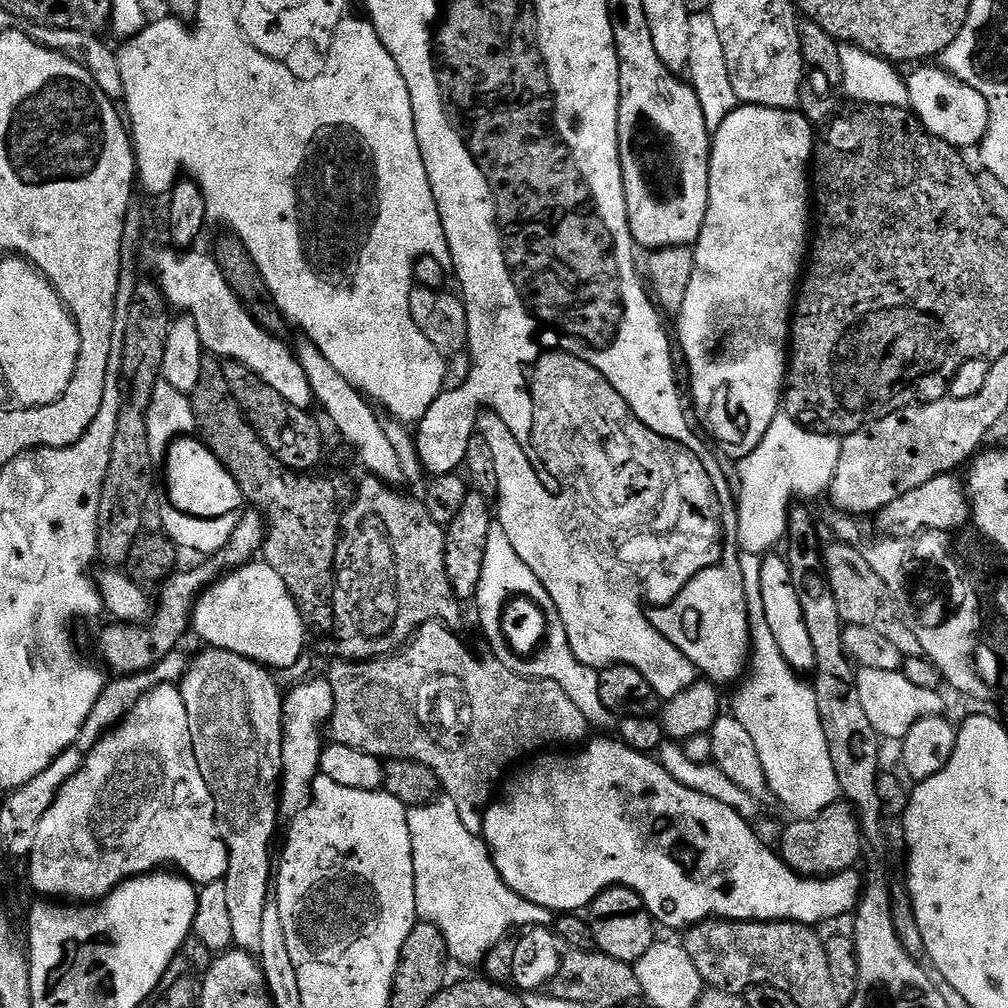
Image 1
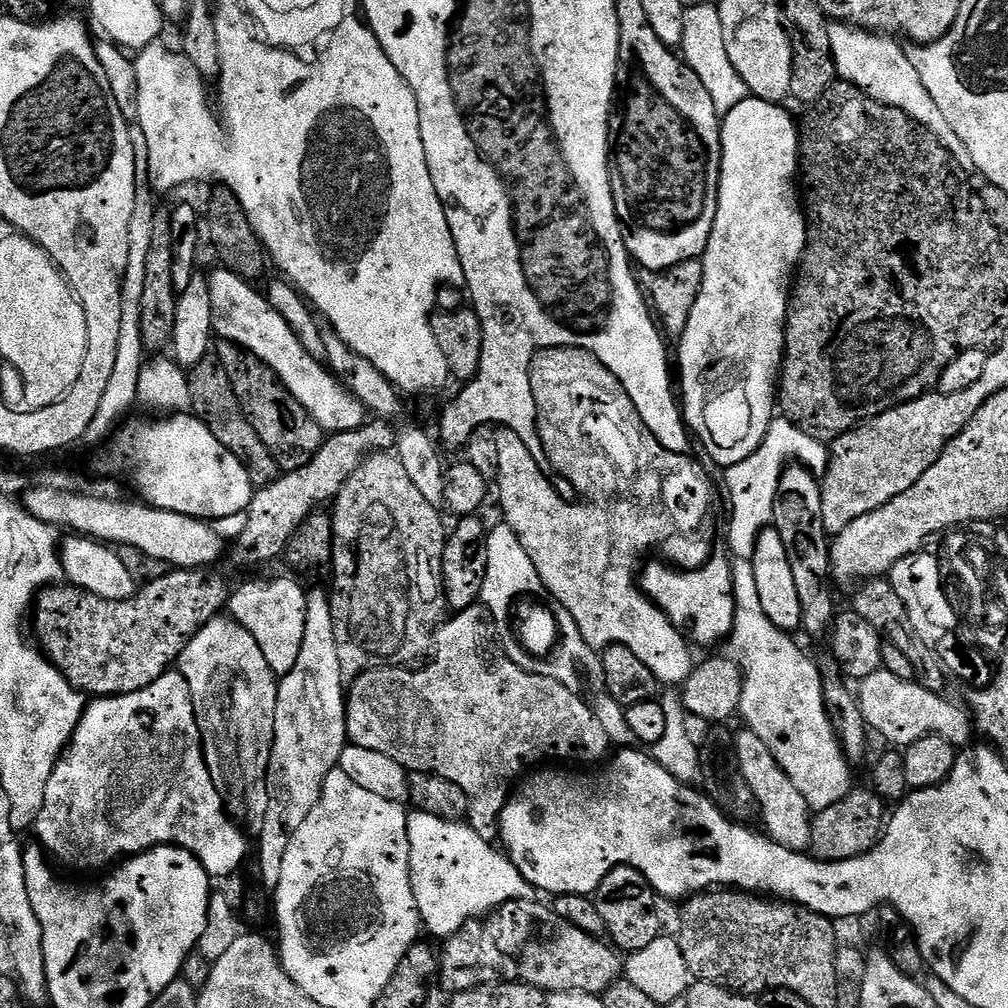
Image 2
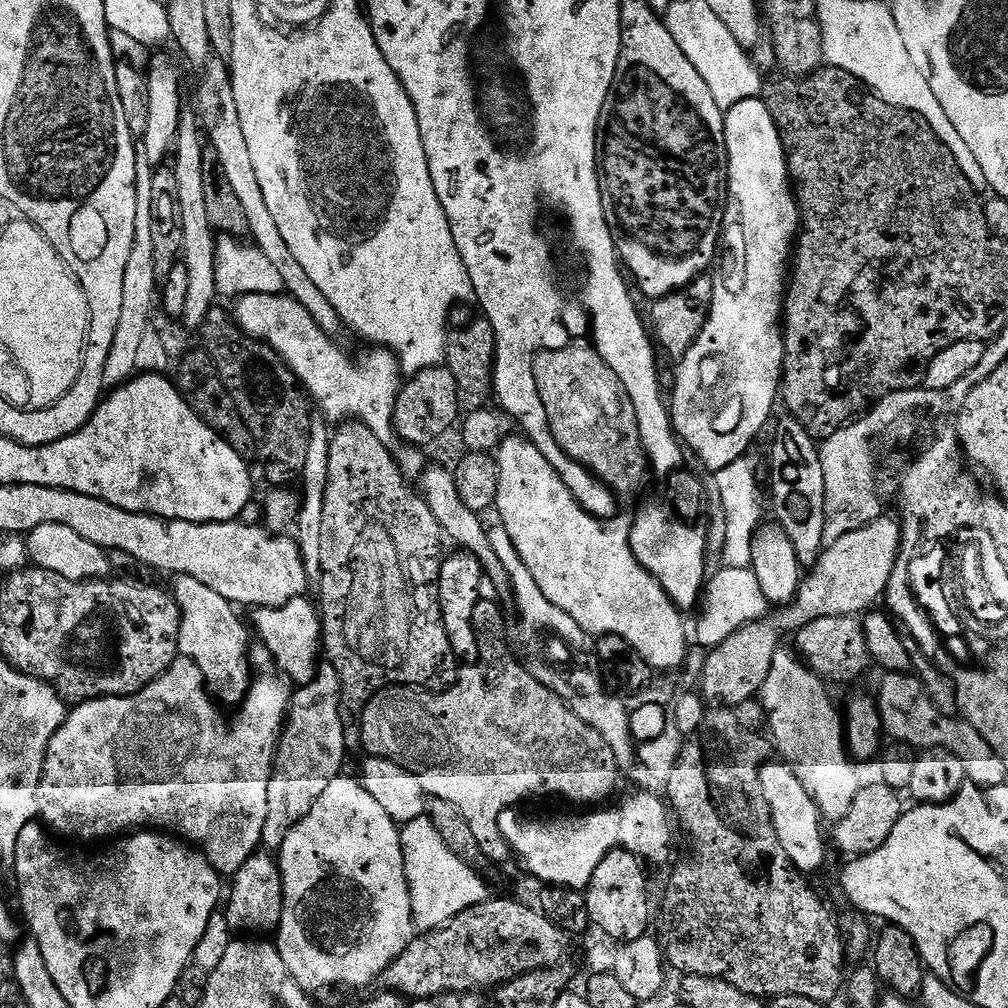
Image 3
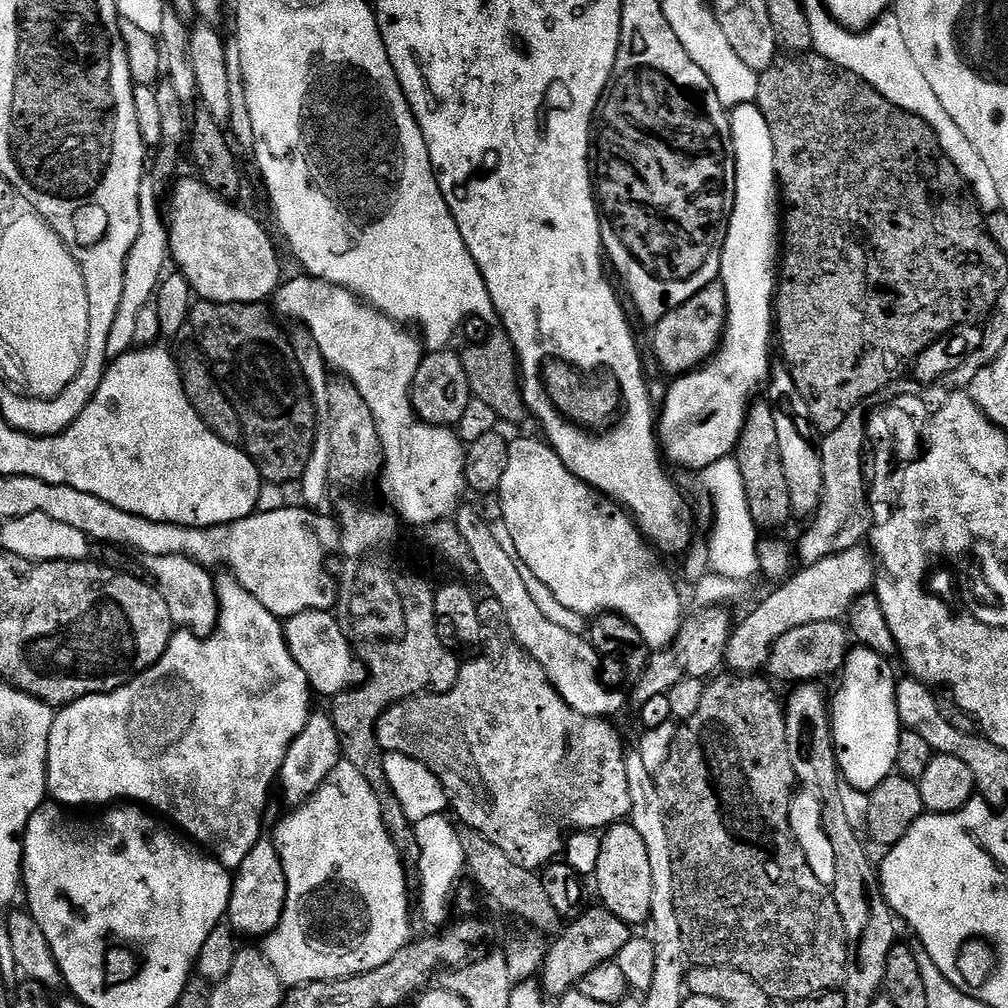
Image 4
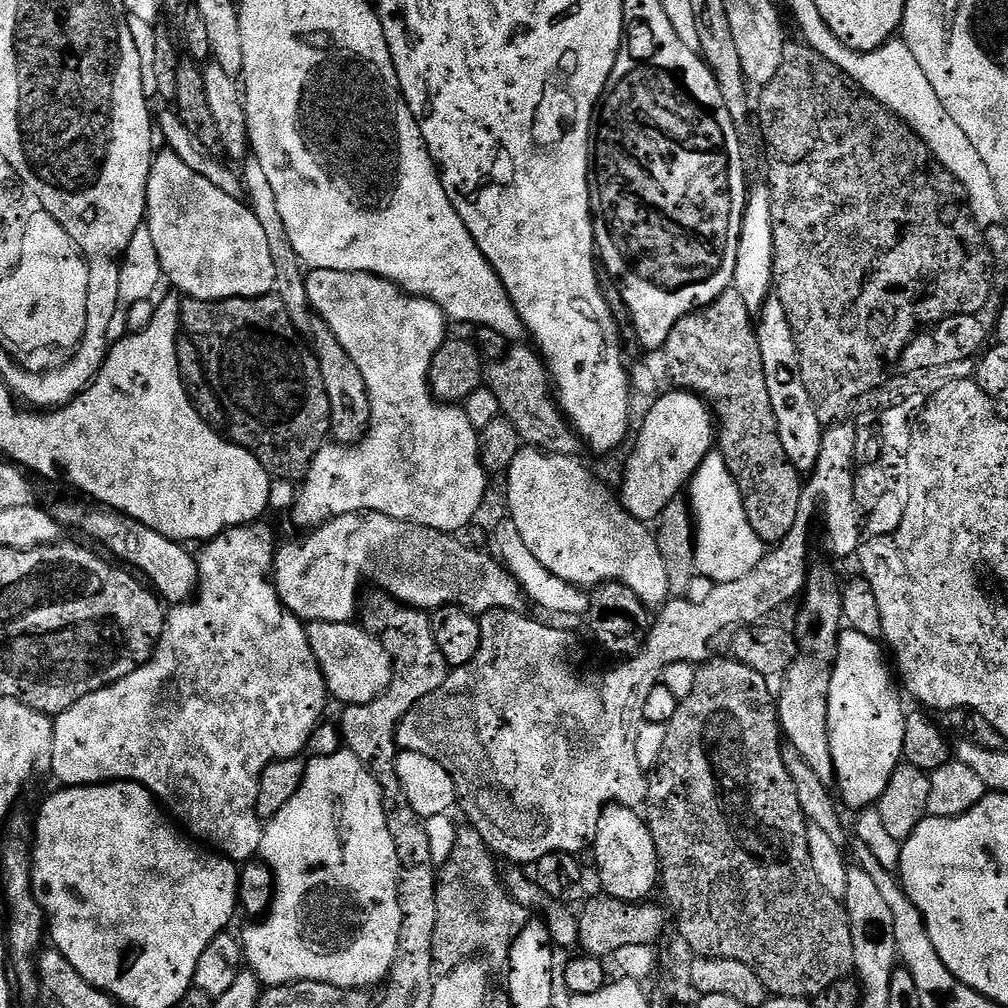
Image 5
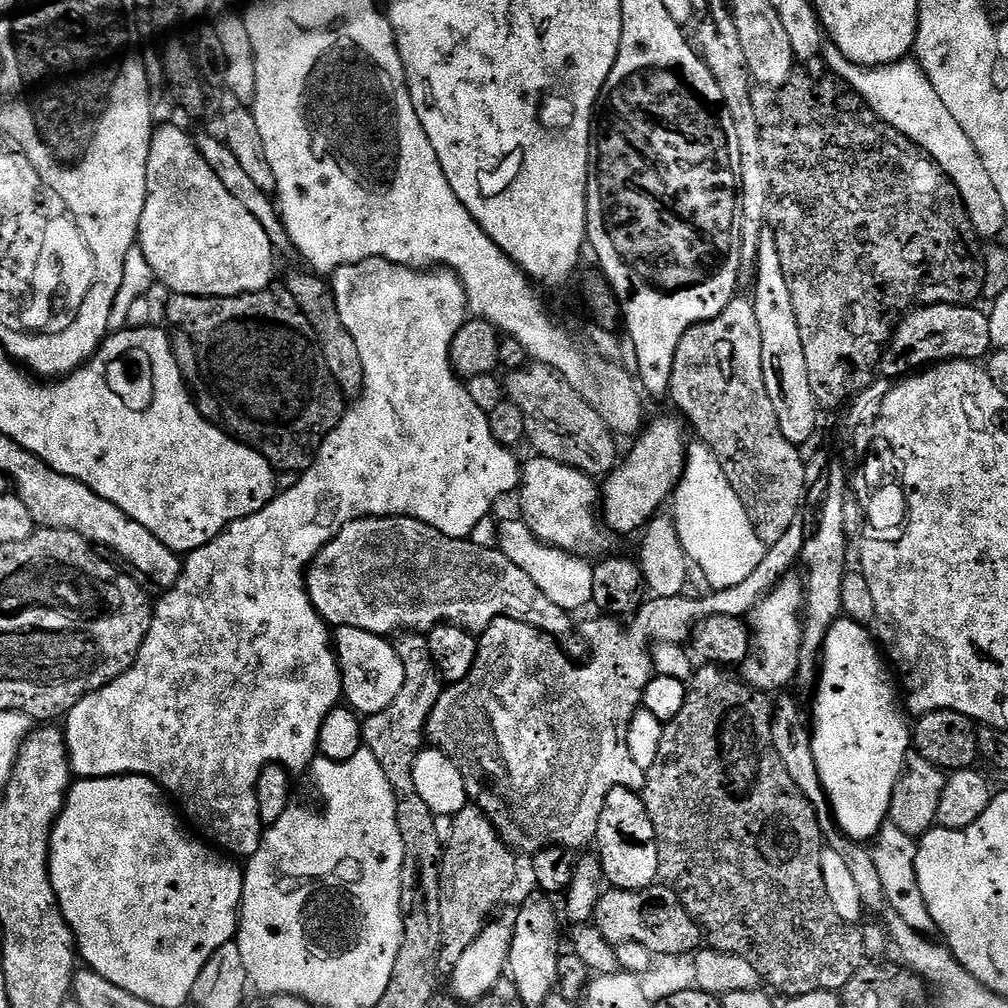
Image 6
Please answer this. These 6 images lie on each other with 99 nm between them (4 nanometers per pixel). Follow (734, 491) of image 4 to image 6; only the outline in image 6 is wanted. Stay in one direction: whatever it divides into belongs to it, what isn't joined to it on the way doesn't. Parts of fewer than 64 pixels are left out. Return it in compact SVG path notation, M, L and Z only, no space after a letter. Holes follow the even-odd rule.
M699 442L688 444L688 457L684 459L684 473L680 479L680 485L674 489L674 504L676 500L676 523L678 538L684 547L685 554L693 565L696 564L704 571L704 580L712 590L726 590L732 586L738 586L740 582L746 582L750 574L758 567L758 562L762 562L766 546L754 534L750 518L738 498L734 494L734 486L730 486L730 481L726 479L726 473L722 466L718 466L718 458L710 450L710 446Z

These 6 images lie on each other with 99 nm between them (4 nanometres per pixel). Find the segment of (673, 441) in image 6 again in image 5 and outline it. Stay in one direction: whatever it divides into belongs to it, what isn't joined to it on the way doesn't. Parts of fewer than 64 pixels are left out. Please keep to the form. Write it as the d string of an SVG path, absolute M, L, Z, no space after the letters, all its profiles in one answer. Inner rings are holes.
M668 390L663 396L653 399L650 406L652 409L645 414L644 425L636 436L636 445L628 456L628 465L624 468L624 481L621 482L620 488L618 487L618 499L635 520L656 522L670 500L681 495L691 485L692 476L698 470L698 466L702 466L708 453L713 451L718 432L714 427L712 409L693 392Z

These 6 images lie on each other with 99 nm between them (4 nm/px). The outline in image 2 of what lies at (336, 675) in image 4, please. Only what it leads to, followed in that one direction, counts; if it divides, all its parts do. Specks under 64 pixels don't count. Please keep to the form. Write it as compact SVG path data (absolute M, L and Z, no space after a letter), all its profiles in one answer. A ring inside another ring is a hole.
M252 580L235 592L236 589L231 593L226 604L231 619L241 624L254 638L254 642L258 642L262 654L266 654L266 662L270 666L270 670L280 678L287 675L288 672L294 670L294 664L302 645L304 611L307 608L305 589L300 589L292 580Z

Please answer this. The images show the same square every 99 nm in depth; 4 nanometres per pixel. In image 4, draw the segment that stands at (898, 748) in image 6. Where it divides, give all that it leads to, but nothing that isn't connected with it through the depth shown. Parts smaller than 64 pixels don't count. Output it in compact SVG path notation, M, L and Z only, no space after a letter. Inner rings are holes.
M853 647L844 659L842 675L839 677L840 689L831 697L832 741L836 743L836 764L840 768L843 783L854 790L871 794L887 776L896 772L898 758L898 738L902 725L898 718L896 705L896 686L898 675L892 669L893 661L869 648Z

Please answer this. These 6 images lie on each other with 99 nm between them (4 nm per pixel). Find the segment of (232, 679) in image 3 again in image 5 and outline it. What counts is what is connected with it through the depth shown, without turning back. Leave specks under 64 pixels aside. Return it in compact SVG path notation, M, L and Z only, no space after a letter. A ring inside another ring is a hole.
M60 504L51 509L52 516L65 529L81 528L92 540L100 540L104 548L109 548L117 561L131 566L141 577L149 576L151 587L158 593L161 601L169 605L187 604L193 599L196 586L197 557L187 552L185 545L178 540L171 540L154 530L150 530L140 520L125 516L123 512L113 512L103 506L75 508L72 504Z

